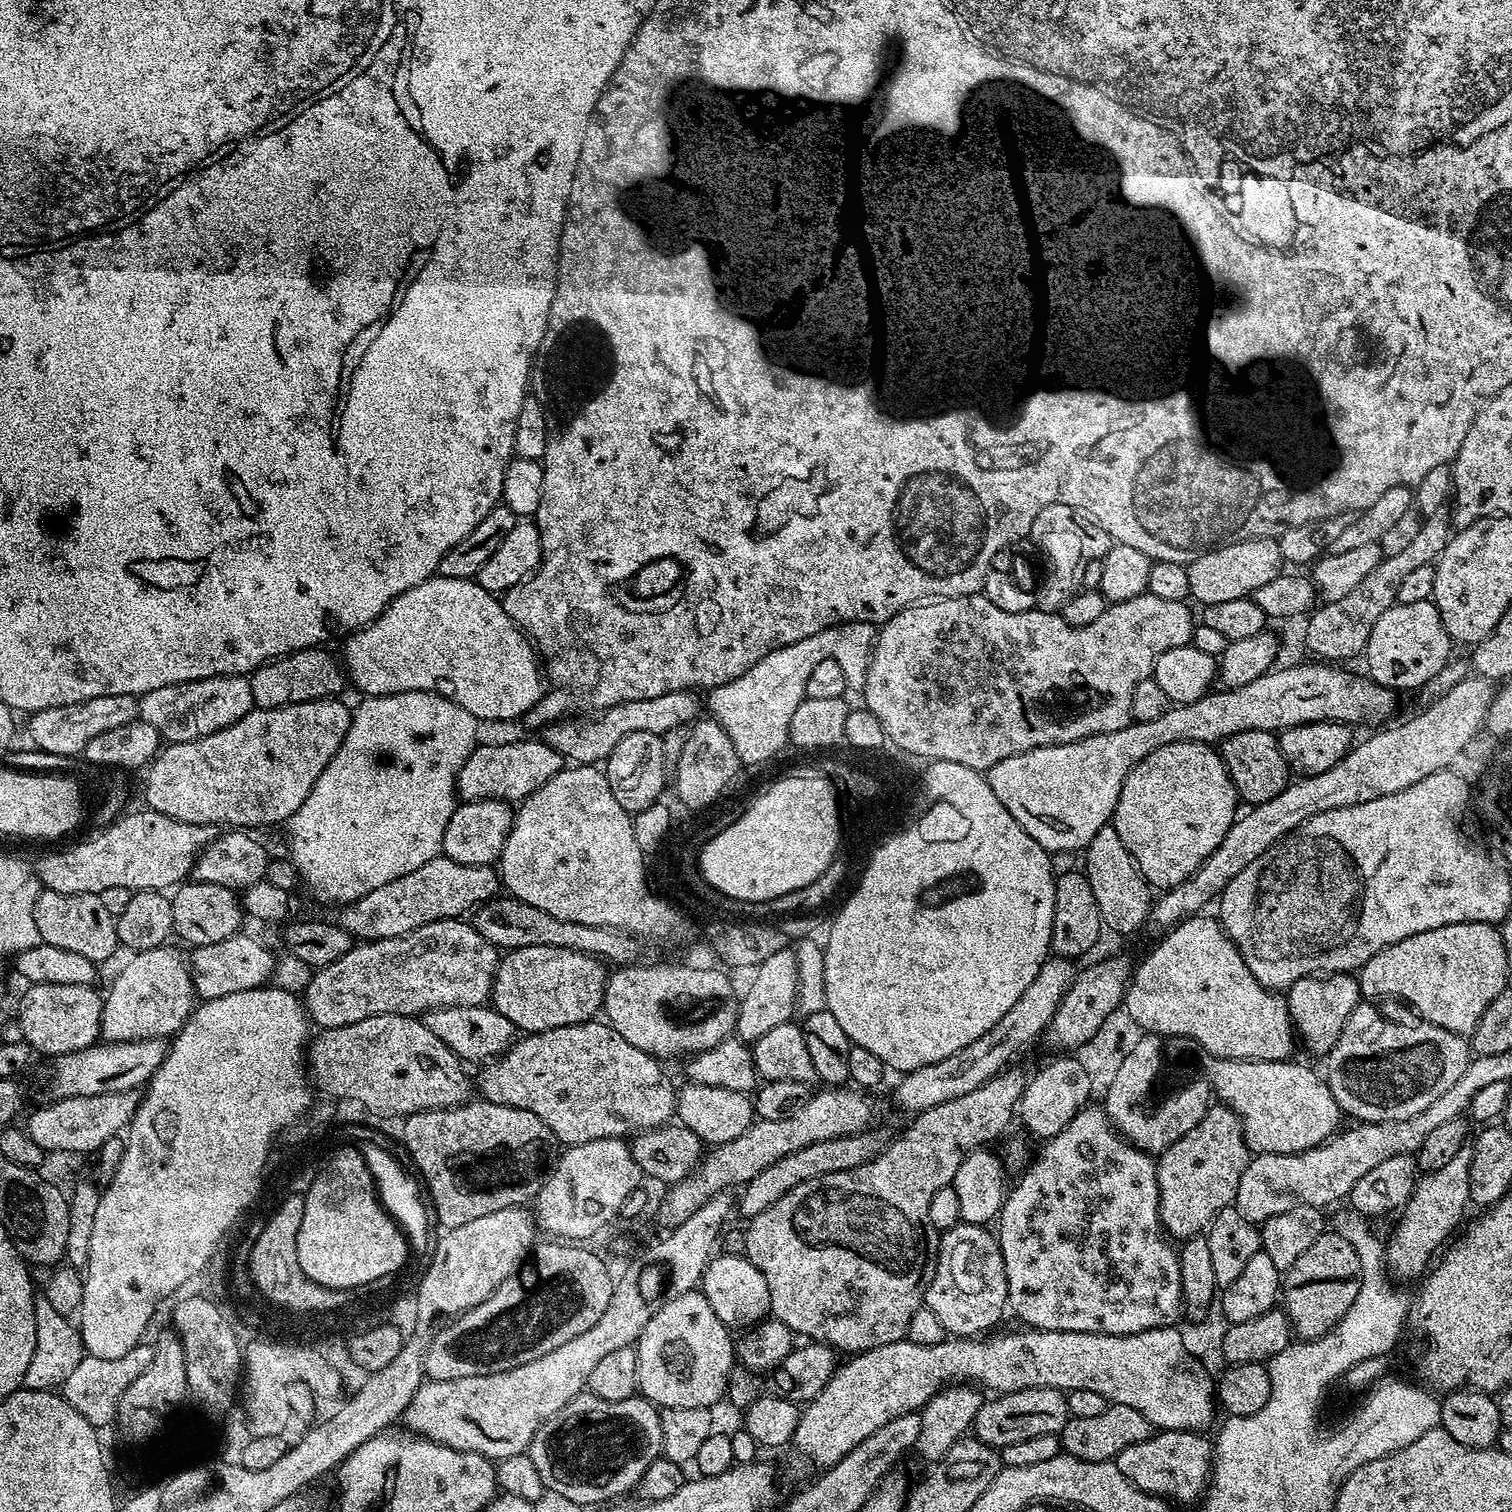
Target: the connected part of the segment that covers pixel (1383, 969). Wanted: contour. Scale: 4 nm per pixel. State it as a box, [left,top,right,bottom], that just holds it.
[1358,922,1510,1038]

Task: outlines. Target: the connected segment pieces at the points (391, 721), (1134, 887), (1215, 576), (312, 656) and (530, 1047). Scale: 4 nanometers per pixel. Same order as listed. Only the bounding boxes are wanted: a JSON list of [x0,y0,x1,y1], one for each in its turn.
[[286,692,478,906],[1082,823,1154,932],[1187,536,1286,606],[248,646,346,708],[478,1018,677,1146]]

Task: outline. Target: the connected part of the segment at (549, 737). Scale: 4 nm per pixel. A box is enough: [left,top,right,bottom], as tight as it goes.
[542,690,702,766]

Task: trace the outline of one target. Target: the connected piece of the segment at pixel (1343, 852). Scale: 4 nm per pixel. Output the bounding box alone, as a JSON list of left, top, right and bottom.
[1232,820,1368,990]

